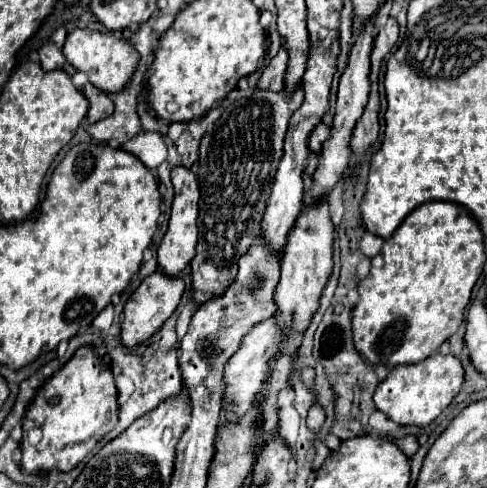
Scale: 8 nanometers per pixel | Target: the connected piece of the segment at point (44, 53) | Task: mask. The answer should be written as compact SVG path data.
M45 43L45 45L39 49L39 59L41 59L41 67L43 67L45 71L61 69L63 63L65 63L65 55L63 55L63 51L61 51L55 43Z

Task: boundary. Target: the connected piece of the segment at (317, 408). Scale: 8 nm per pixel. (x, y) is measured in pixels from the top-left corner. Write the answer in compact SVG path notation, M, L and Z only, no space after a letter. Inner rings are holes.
M313 403L311 409L309 409L309 415L307 415L307 427L313 433L319 433L323 423L325 423L325 411L323 411L323 407L319 403Z

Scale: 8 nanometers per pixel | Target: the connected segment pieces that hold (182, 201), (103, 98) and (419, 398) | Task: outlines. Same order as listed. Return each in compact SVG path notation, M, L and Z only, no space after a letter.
M179 165L177 169L171 171L171 181L175 187L175 199L173 199L173 209L171 209L171 219L169 219L169 227L167 233L159 245L157 251L157 259L159 259L159 267L167 273L167 275L181 275L185 271L185 267L189 265L191 257L195 255L195 245L197 245L197 213L199 213L199 181L195 177L195 173L191 173L191 169Z
M87 83L83 87L83 93L89 101L89 113L87 113L89 123L97 123L97 121L101 121L113 113L113 101L107 97L107 93L103 93L101 89L97 89L91 83Z
M429 355L421 363L397 365L391 373L379 383L375 391L375 405L391 421L399 425L429 425L461 391L465 383L465 369L455 355Z

